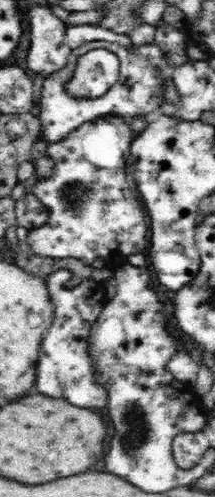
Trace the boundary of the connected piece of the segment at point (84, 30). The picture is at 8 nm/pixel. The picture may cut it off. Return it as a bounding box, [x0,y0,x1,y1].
[65,22,130,49]

